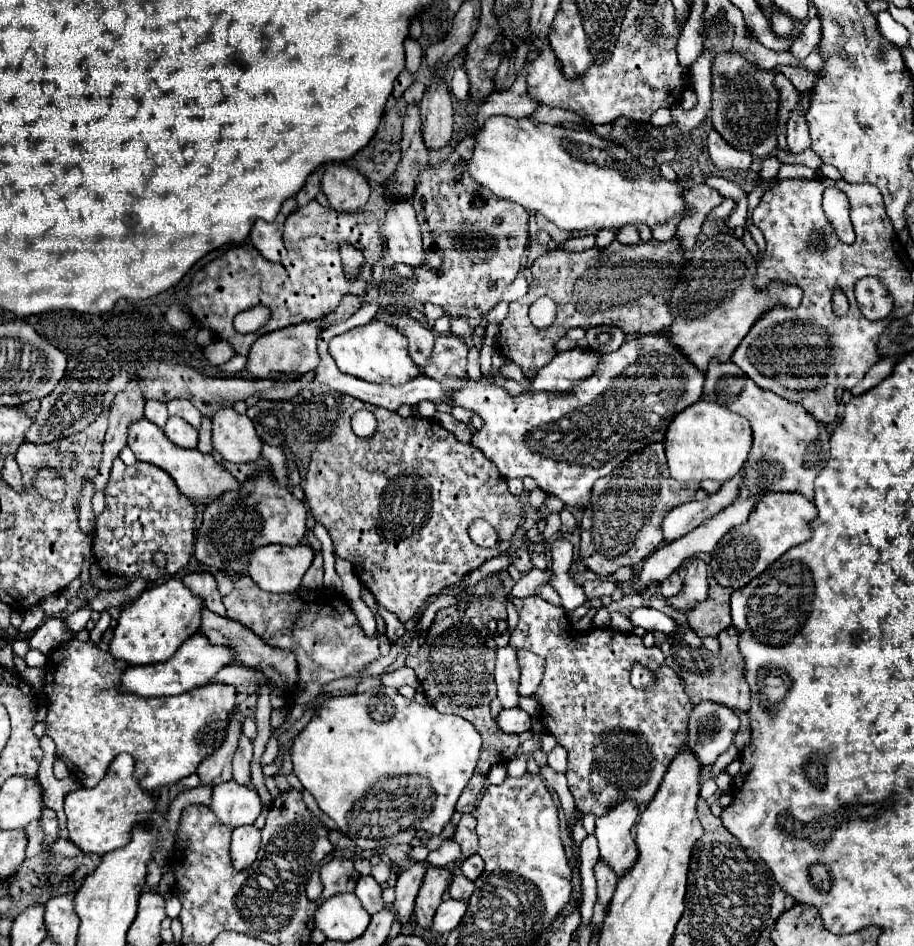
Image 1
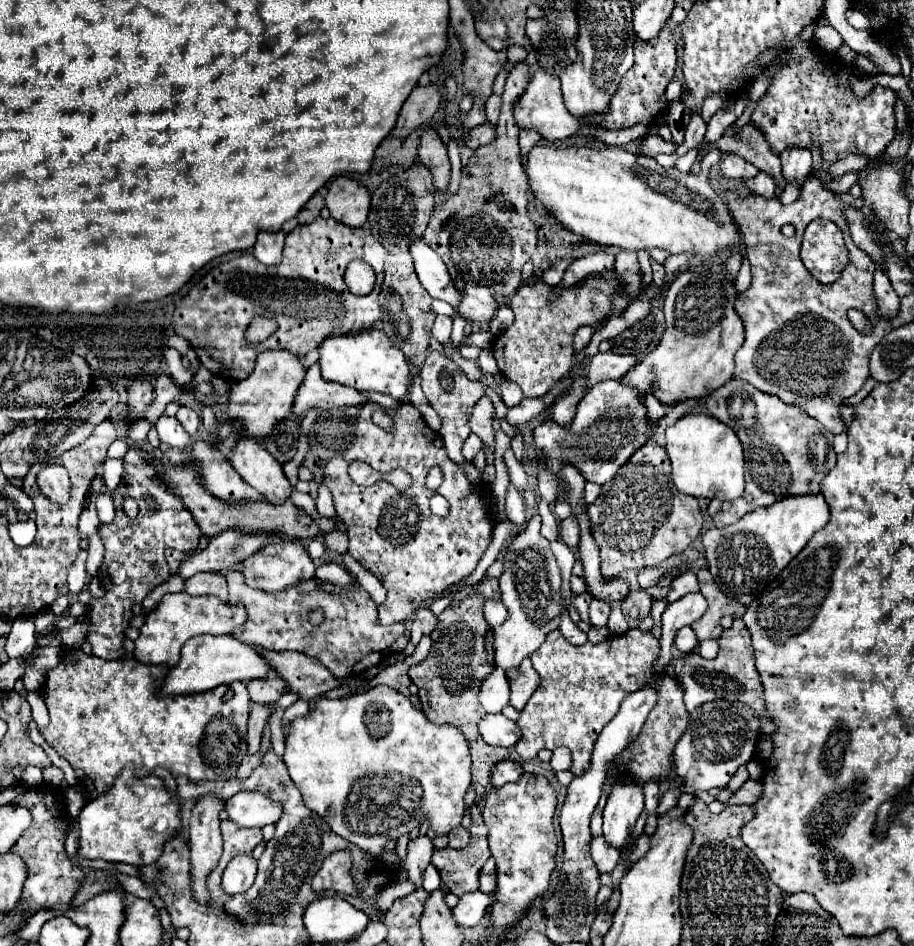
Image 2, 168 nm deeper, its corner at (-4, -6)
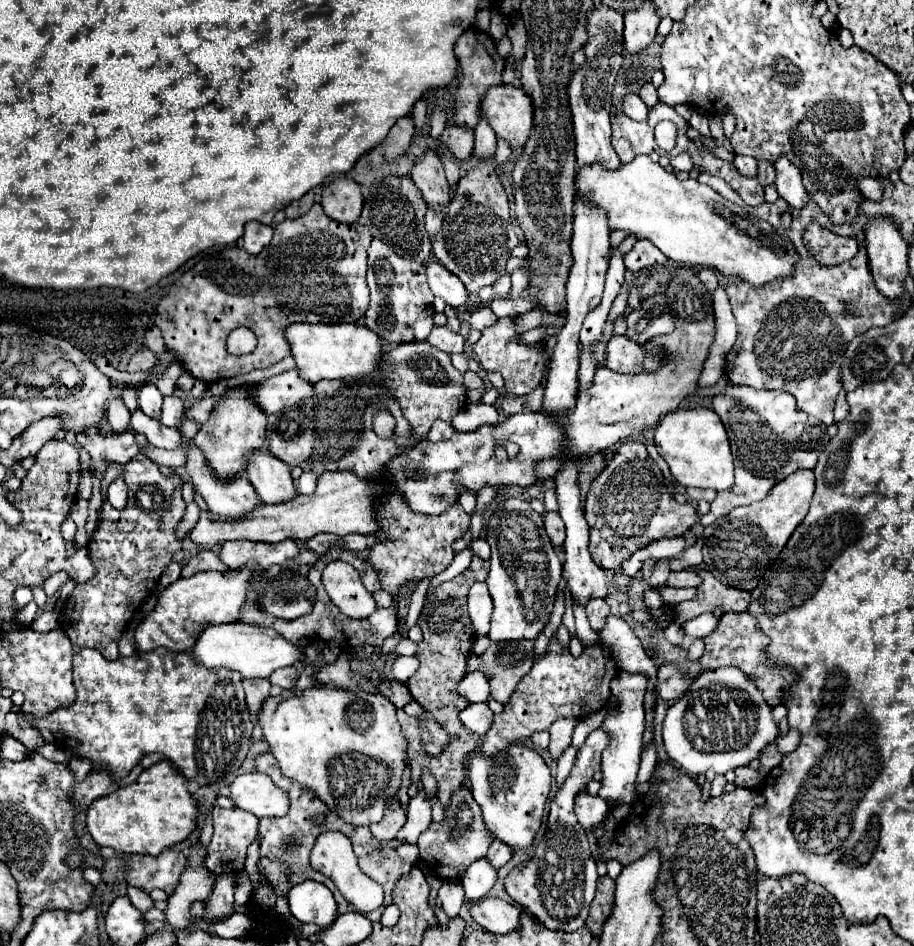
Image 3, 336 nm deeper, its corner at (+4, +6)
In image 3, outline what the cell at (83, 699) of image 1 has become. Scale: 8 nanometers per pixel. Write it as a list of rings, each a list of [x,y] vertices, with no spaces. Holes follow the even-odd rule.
[[[81,648],[73,656],[73,684],[77,690],[73,706],[55,710],[43,718],[27,718],[19,714],[19,724],[23,728],[37,728],[45,742],[69,748],[77,756],[89,756],[97,770],[109,772],[111,776],[125,778],[145,754],[157,752],[169,758],[185,778],[195,780],[199,786],[219,784],[243,764],[249,752],[255,724],[247,712],[239,672],[219,668],[219,674],[215,674],[209,668],[199,668],[199,664],[191,660],[191,650],[175,654],[157,648],[147,654],[135,652],[129,658],[121,656],[115,662],[109,662],[99,650]]]

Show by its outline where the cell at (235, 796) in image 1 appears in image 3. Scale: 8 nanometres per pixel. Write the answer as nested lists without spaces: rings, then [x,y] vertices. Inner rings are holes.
[[[263,772],[241,774],[231,784],[231,800],[237,808],[255,814],[257,818],[263,816],[285,816],[289,808],[287,792],[283,792],[273,780]]]

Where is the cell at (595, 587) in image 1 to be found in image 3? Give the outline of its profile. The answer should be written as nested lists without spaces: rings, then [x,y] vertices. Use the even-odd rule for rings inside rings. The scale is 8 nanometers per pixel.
[[[603,598],[589,600],[587,606],[585,606],[585,610],[587,610],[587,618],[589,618],[591,628],[593,628],[595,632],[601,632],[603,626],[605,626],[605,620],[607,620],[607,616],[609,616],[609,606],[607,606],[607,602],[605,602]]]

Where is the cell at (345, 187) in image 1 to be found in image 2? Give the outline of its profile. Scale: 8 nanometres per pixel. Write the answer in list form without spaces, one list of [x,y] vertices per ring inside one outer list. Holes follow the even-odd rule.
[[[337,176],[329,186],[325,202],[327,202],[331,216],[337,222],[343,222],[355,228],[355,226],[365,224],[371,196],[369,196],[369,190],[359,180]]]

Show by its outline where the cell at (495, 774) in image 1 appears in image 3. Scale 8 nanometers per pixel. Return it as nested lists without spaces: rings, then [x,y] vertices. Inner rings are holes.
[[[553,638],[549,652],[535,660],[531,672],[521,678],[511,700],[505,704],[505,710],[493,718],[493,724],[481,742],[481,752],[495,758],[509,744],[521,742],[533,732],[549,730],[559,718],[583,718],[601,710],[609,700],[609,682],[615,678],[615,674],[617,666],[609,654],[609,648],[585,646],[583,654],[573,658],[569,650],[561,650],[557,638]]]

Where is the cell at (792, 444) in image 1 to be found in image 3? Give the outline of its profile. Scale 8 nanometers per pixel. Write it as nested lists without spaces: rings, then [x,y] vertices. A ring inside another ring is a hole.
[[[733,384],[713,398],[713,410],[729,434],[735,458],[735,484],[731,490],[717,494],[709,514],[701,516],[701,526],[711,526],[719,516],[729,514],[737,506],[763,500],[777,482],[799,468],[813,470],[821,450],[829,444],[827,426],[823,422],[811,422],[811,416],[799,410],[795,398],[783,390],[755,390]]]

